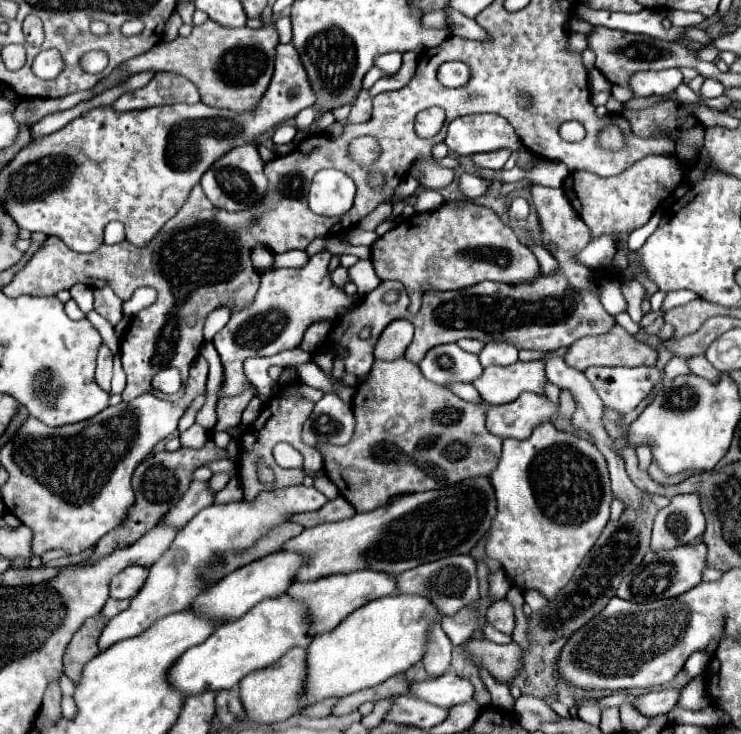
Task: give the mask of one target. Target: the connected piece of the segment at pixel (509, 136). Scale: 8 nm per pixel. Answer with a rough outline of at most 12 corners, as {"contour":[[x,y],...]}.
{"contour":[[497,114],[449,124],[445,144],[459,156],[517,150],[521,140]]}

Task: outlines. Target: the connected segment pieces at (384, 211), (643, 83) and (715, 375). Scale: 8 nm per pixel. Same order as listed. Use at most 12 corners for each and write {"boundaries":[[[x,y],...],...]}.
{"boundaries":[[[381,203],[363,218],[358,226],[374,231],[388,220],[392,206]],[[681,70],[635,72],[635,96],[663,96],[683,82]],[[703,354],[687,358],[691,374],[711,382],[719,380],[719,372],[711,368]]]}

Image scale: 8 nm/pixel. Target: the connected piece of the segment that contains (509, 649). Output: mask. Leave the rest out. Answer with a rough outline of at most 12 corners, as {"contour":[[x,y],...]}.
{"contour":[[471,640],[473,664],[483,664],[497,680],[511,684],[523,668],[515,642],[501,646]]}

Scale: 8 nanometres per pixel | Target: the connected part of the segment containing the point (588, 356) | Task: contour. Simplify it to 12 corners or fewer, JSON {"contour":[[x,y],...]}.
{"contour":[[619,324],[573,342],[567,366],[653,366],[659,352]]}

